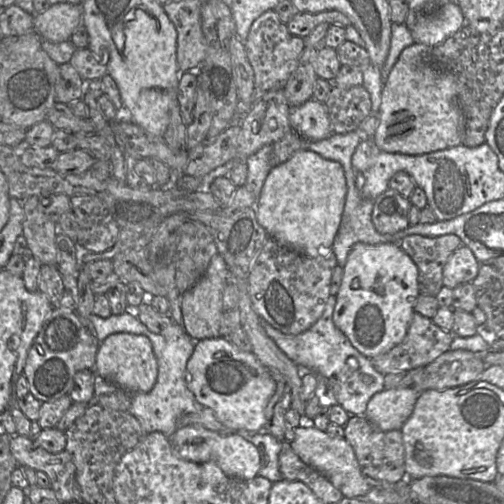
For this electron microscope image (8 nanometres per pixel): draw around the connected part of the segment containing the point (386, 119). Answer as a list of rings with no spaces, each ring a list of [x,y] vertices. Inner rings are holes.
[[[416,42],[406,47],[385,81],[380,109],[377,114],[371,114],[379,118],[373,141],[384,152],[422,155],[462,144],[465,135],[465,117],[458,100],[456,80],[451,72],[438,69],[431,63],[431,48],[433,47]]]

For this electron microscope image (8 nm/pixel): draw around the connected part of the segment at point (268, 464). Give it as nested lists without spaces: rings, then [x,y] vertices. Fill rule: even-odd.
[[[265,430],[250,433],[247,438],[259,450],[261,466],[258,476],[267,478],[271,483],[281,480],[279,453],[282,449],[283,441],[275,438]]]

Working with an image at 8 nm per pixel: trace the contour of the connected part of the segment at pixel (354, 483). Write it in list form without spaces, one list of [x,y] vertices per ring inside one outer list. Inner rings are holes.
[[[304,422],[296,429],[295,438],[290,445],[302,462],[324,474],[344,497],[363,497],[371,489],[362,475],[362,467],[352,446],[345,438],[334,437],[310,422]]]

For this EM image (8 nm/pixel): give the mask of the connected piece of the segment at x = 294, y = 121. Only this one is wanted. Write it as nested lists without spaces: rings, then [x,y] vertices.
[[[314,99],[290,107],[289,120],[292,129],[310,141],[325,139],[333,133],[325,103]]]

